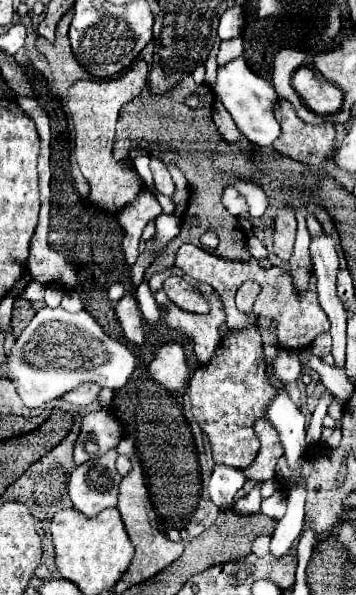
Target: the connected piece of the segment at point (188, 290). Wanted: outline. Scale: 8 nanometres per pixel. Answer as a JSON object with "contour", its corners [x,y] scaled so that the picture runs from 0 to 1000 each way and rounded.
{"contour":[[[475,466],[463,472],[458,486],[463,486],[469,499],[520,523],[542,523],[542,526],[587,523],[587,509],[581,509],[576,496],[565,489],[553,489],[542,479],[531,479],[514,466]]]}

